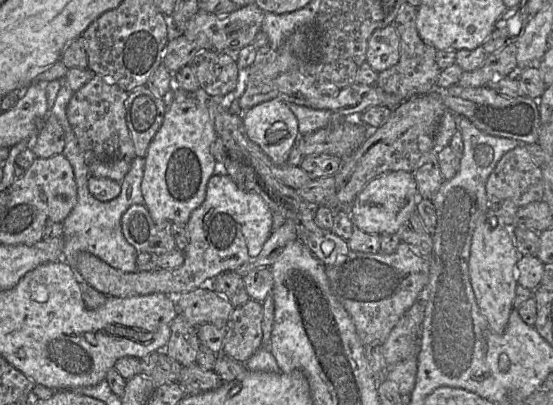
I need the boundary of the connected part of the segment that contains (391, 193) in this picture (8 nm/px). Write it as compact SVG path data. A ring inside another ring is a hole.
M395 171L381 174L371 180L347 208L353 225L368 234L396 234L416 211L419 201L413 173Z

